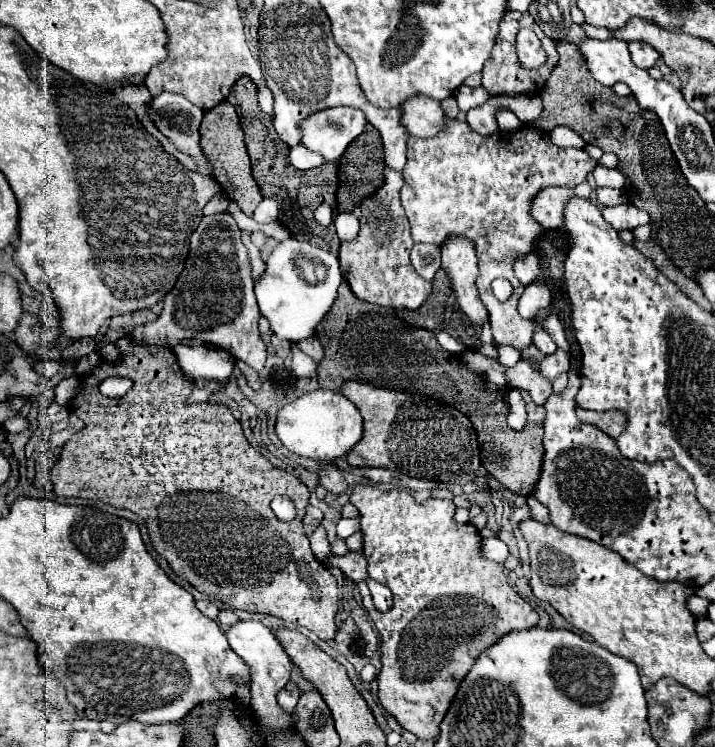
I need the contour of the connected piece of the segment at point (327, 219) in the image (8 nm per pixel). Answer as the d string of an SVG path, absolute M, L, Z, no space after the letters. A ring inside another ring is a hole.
M321 204L317 210L315 210L315 220L323 226L331 224L333 222L333 210L327 206L327 204Z

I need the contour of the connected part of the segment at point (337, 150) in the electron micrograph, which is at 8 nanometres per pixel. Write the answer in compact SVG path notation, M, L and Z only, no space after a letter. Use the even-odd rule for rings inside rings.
M357 108L317 110L299 122L301 144L325 160L337 160L349 142L365 130L365 124L367 118Z

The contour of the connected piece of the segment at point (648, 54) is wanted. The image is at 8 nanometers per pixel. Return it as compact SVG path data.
M629 42L629 52L631 52L633 64L645 70L653 68L655 62L659 60L659 54L651 46L645 46L643 42Z

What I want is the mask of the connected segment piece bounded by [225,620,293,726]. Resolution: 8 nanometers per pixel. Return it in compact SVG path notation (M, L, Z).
M249 620L249 622L237 622L225 628L225 636L231 648L235 650L235 654L241 656L251 666L251 672L253 672L251 674L251 710L255 712L255 716L269 726L291 726L293 724L291 716L277 704L277 692L289 682L293 664L289 656L285 656L285 650L281 648L273 630L263 626L261 622Z

